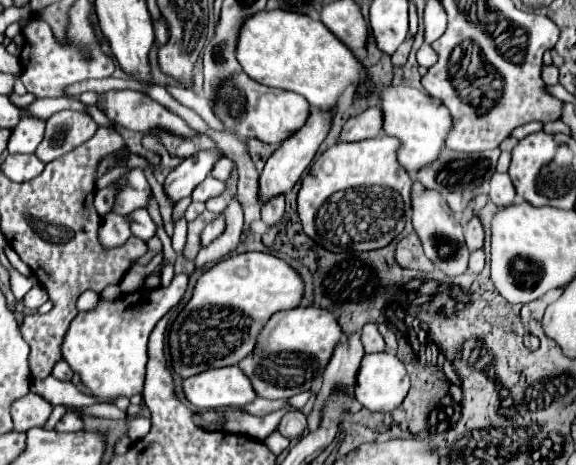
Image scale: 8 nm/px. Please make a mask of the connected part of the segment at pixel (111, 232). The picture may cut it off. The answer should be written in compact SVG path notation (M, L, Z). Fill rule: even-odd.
M115 213L103 215L101 227L99 227L99 243L103 247L119 247L129 237L131 237L131 231L129 231L129 223L125 217L115 215Z

